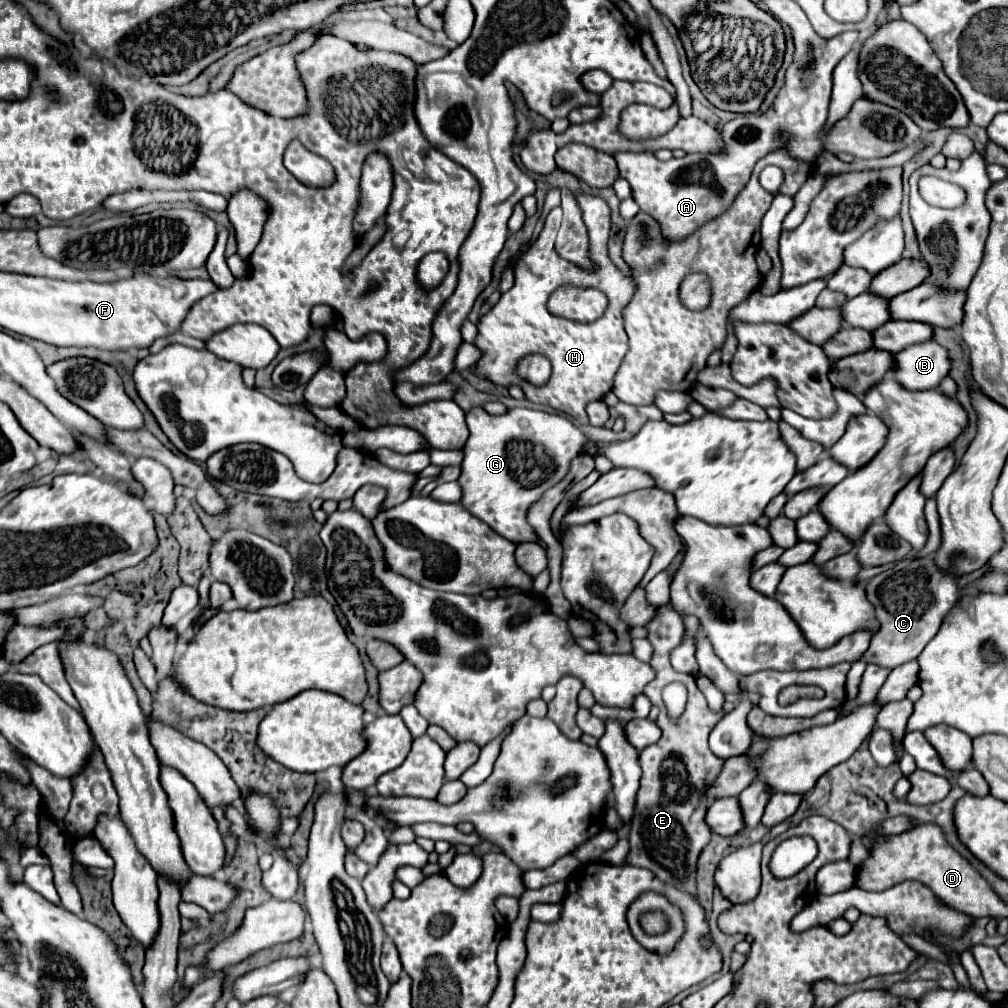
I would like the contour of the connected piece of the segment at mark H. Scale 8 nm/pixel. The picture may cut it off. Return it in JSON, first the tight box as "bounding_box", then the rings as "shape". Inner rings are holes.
{"bounding_box":[474,192,634,424],"shape":[[[580,192],[576,196],[576,202],[582,210],[584,224],[588,226],[590,234],[590,252],[594,262],[598,262],[598,270],[588,272],[578,268],[572,262],[566,262],[560,258],[554,250],[556,232],[562,220],[562,210],[554,208],[544,228],[538,236],[538,240],[520,256],[514,276],[514,286],[502,294],[502,298],[496,302],[496,306],[480,318],[478,322],[478,338],[474,344],[484,352],[484,356],[478,362],[478,374],[484,378],[490,378],[494,384],[510,386],[518,384],[526,398],[530,402],[556,408],[572,418],[576,418],[580,424],[588,424],[588,416],[584,412],[586,404],[592,400],[602,400],[610,390],[614,376],[622,364],[622,358],[628,352],[628,336],[624,332],[622,322],[622,310],[628,306],[630,298],[634,296],[634,280],[620,272],[616,264],[608,256],[608,236],[610,236],[610,208],[600,196],[584,194]],[[562,284],[574,284],[584,288],[598,288],[608,296],[608,308],[606,312],[590,324],[566,324],[564,318],[550,316],[546,310],[548,296]],[[528,354],[542,354],[550,358],[552,374],[550,374],[550,386],[534,386],[522,380],[516,374],[516,364],[522,356]]]}

